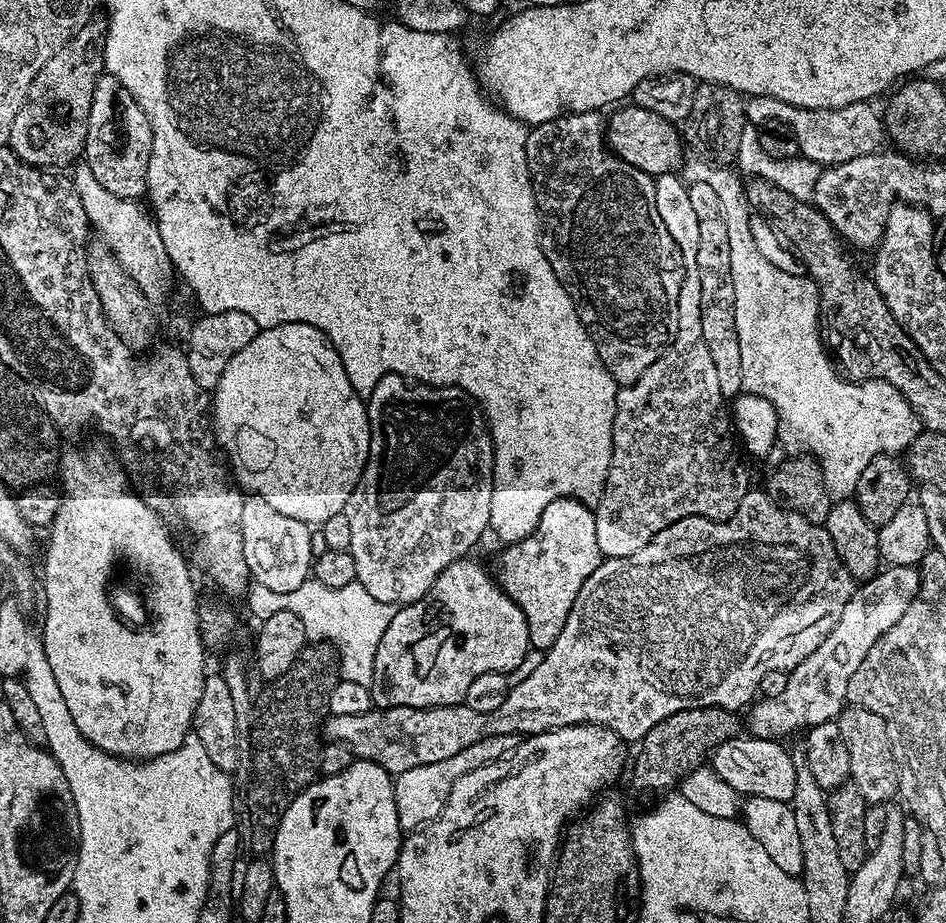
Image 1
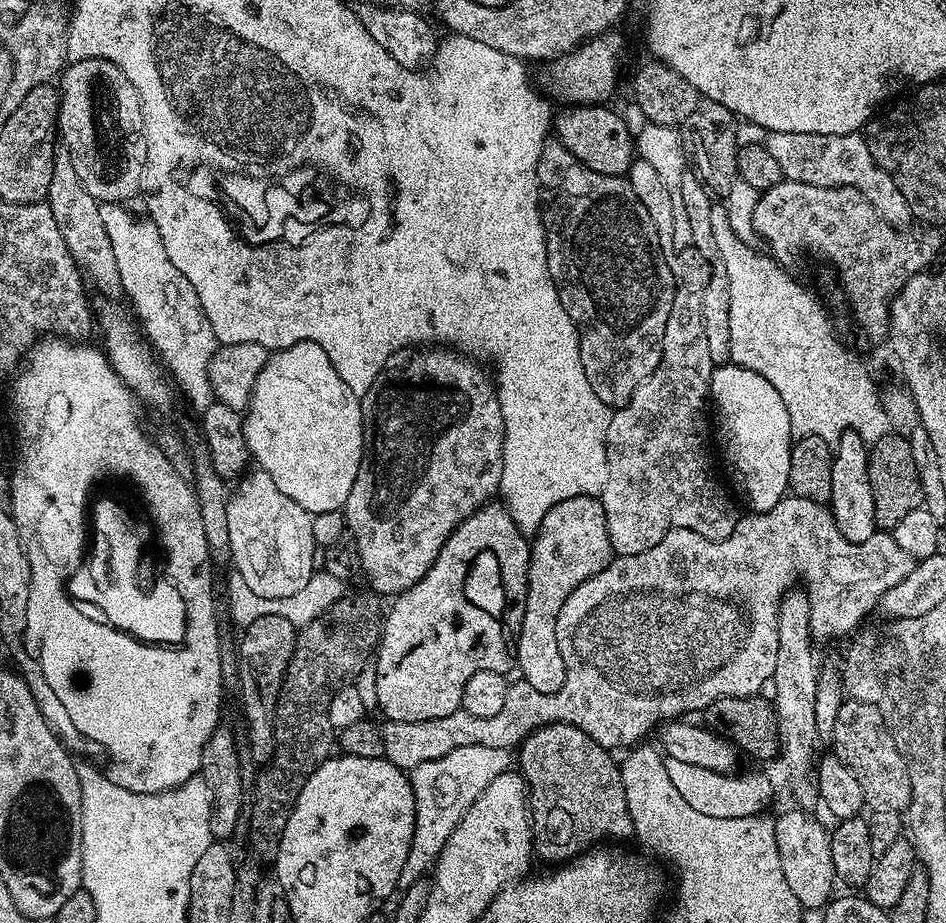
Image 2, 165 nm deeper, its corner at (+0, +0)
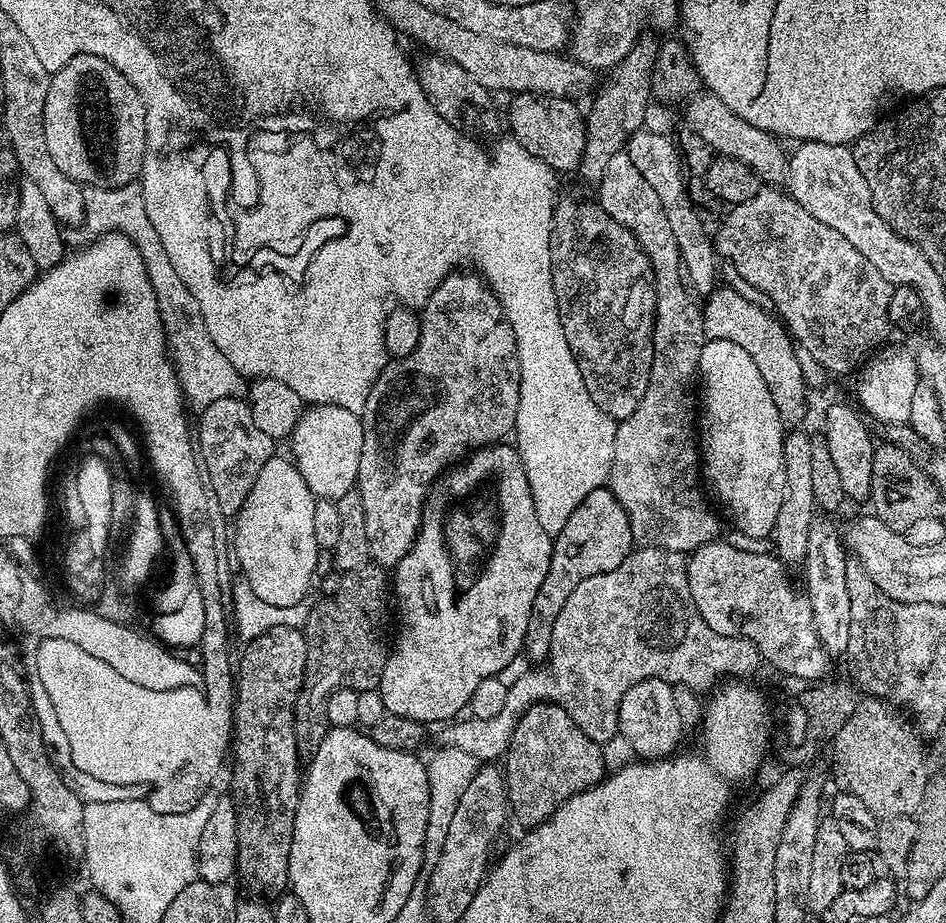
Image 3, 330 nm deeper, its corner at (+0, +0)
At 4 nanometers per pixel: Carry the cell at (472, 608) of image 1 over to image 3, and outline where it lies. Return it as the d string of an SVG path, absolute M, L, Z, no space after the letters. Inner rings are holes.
M501 442L490 444L486 448L475 449L467 459L449 468L433 484L428 499L424 502L422 522L414 546L406 554L406 558L402 558L402 562L398 562L394 569L394 575L396 575L394 600L395 603L396 600L400 603L400 633L397 636L395 633L394 643L391 645L378 687L388 714L398 714L402 718L414 718L419 724L425 726L451 721L467 709L475 688L481 682L486 682L486 678L491 676L500 676L503 668L511 666L512 659L518 654L521 655L524 647L526 630L530 622L530 610L534 606L535 596L538 595L538 586L542 586L542 578L546 578L546 574L550 570L553 543L554 537L546 534L546 530L542 530L541 524L538 523L538 514L534 514L534 500L530 494L529 483L526 482L526 472L520 456L511 443Z

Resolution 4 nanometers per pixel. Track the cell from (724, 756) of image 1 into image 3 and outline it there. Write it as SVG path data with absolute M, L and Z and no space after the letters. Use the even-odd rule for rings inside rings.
M646 678L638 682L638 686L630 686L630 690L622 694L622 706L618 706L618 726L619 736L630 742L633 753L641 761L662 760L673 755L681 747L682 727L671 697L671 685L658 678Z

